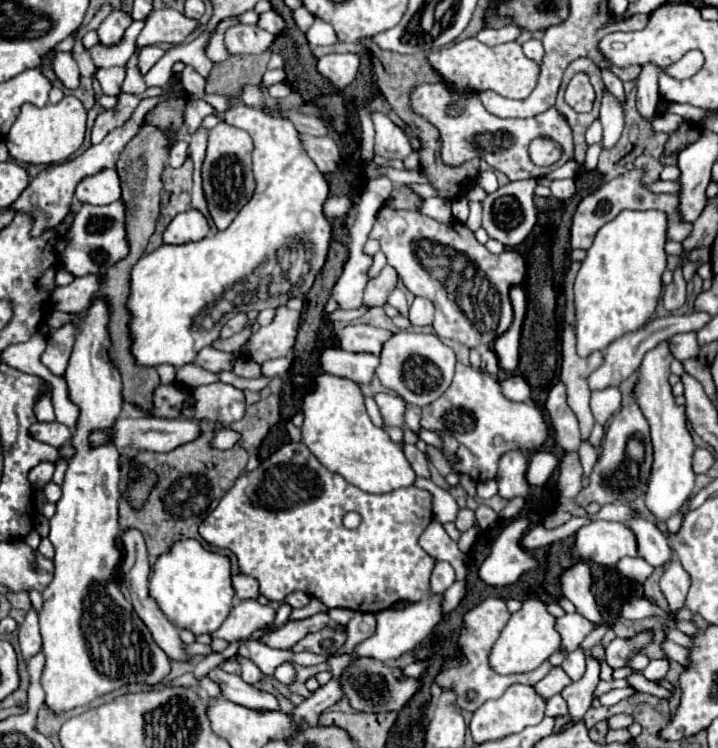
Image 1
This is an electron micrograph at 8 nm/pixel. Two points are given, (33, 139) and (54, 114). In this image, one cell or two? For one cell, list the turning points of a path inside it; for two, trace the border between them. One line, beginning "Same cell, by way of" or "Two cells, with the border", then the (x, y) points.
Same cell, by way of (46, 118)

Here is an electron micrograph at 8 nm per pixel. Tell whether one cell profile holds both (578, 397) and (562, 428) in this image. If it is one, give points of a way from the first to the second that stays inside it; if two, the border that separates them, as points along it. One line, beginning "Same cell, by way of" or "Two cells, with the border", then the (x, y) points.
Two cells, with the border (558, 379), (560, 379), (567, 386), (567, 401), (569, 407), (571, 407), (571, 409), (575, 412), (575, 415), (579, 420), (580, 436), (582, 442)

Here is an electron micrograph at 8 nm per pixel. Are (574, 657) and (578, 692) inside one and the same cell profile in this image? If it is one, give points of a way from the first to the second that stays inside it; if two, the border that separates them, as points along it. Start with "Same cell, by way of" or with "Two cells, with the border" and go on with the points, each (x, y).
Two cells, with the border (574, 682), (579, 681), (579, 679), (582, 679), (583, 675), (585, 674), (587, 655)

